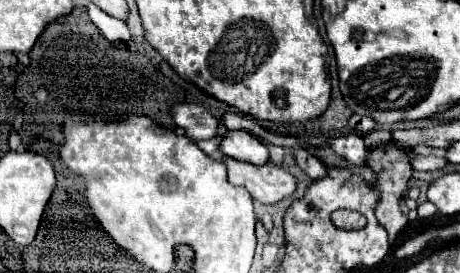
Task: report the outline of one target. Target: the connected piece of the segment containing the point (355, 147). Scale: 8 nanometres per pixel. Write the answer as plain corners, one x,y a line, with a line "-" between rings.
350,133
350,135
340,135
336,139
330,141
330,147
334,149
334,153
342,155
348,163
352,165
366,165
366,155
368,155
368,149
364,145
364,139
356,133

